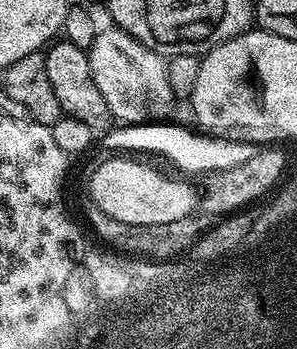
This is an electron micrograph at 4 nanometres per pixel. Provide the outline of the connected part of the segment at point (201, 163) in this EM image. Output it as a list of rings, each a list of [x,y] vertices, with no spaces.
[[[144,122],[138,124],[128,123],[126,126],[116,127],[114,130],[108,131],[107,144],[111,148],[124,148],[127,154],[143,154],[139,152],[156,152],[159,156],[164,156],[167,160],[172,160],[178,171],[183,174],[191,174],[187,172],[203,172],[202,174],[210,174],[212,172],[220,172],[221,170],[229,170],[233,166],[237,166],[245,160],[245,158],[254,158],[257,154],[256,145],[246,144],[243,140],[222,140],[219,134],[204,134],[202,131],[194,130],[190,132],[187,128],[182,128],[179,124],[169,124],[170,122]]]

